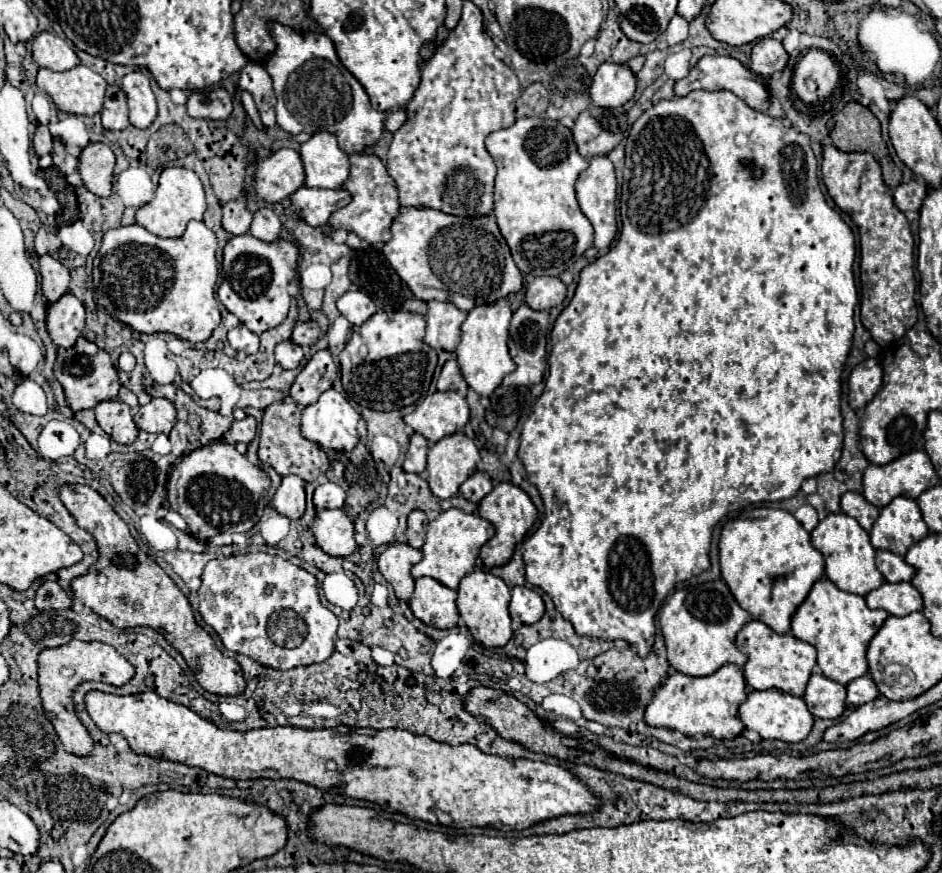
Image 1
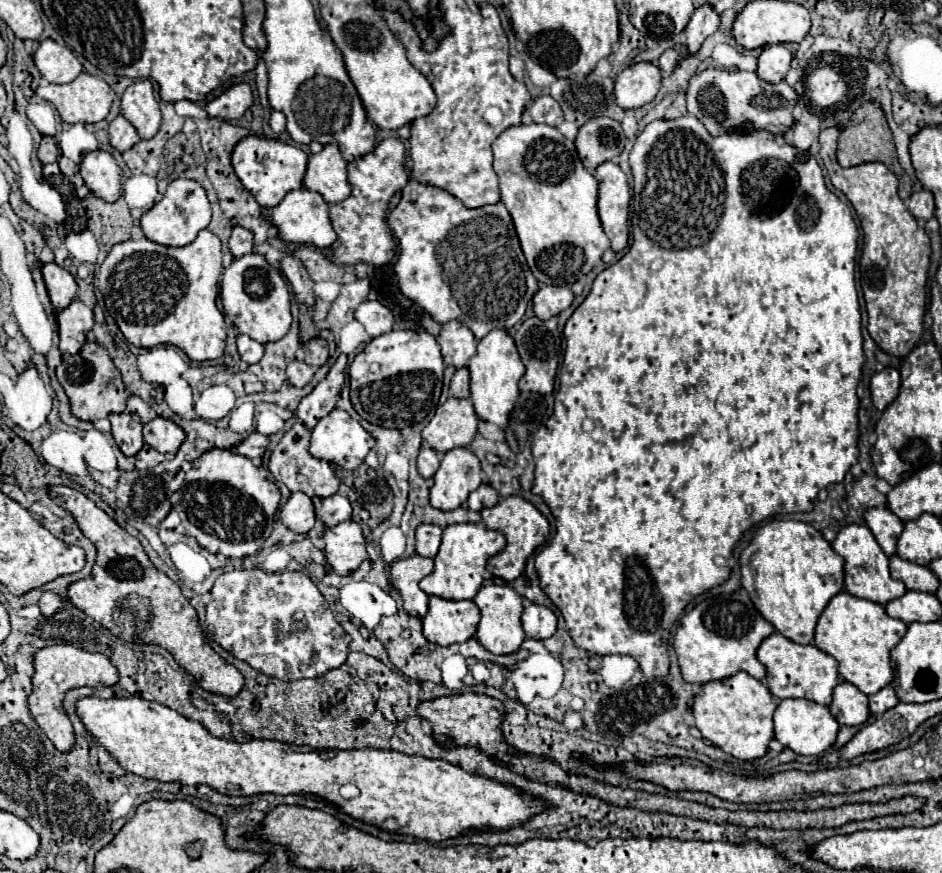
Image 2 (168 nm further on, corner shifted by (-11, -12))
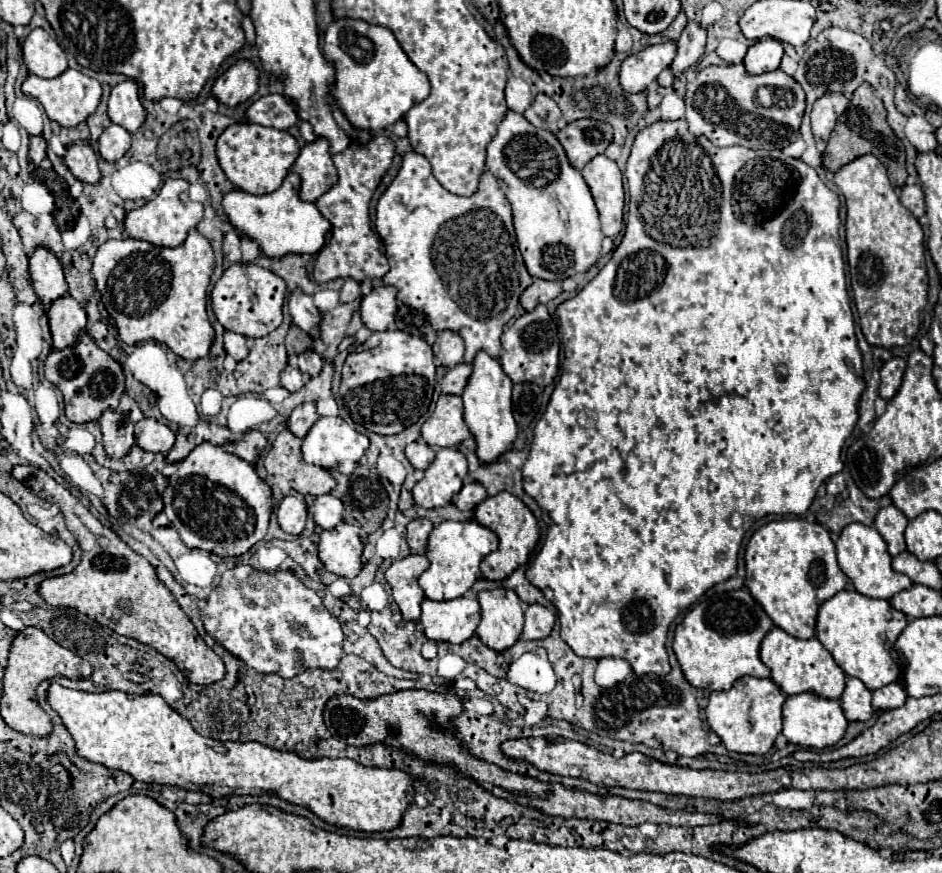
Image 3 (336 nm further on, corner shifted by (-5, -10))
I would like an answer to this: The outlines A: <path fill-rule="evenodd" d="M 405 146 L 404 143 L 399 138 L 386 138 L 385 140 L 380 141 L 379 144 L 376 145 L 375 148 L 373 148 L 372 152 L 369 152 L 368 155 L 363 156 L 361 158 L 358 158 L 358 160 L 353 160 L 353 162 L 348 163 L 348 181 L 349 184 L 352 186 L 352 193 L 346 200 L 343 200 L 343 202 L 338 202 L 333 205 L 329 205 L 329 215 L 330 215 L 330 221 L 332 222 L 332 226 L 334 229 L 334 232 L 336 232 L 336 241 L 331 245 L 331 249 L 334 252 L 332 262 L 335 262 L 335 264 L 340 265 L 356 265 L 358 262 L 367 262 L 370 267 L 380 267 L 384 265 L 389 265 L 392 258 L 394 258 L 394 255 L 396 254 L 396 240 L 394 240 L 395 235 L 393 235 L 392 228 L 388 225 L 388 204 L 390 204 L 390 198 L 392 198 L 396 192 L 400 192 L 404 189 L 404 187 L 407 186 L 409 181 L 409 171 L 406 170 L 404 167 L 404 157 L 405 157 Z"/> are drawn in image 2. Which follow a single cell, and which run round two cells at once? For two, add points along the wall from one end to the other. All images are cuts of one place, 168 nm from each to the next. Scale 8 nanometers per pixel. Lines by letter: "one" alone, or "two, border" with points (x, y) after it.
A: one

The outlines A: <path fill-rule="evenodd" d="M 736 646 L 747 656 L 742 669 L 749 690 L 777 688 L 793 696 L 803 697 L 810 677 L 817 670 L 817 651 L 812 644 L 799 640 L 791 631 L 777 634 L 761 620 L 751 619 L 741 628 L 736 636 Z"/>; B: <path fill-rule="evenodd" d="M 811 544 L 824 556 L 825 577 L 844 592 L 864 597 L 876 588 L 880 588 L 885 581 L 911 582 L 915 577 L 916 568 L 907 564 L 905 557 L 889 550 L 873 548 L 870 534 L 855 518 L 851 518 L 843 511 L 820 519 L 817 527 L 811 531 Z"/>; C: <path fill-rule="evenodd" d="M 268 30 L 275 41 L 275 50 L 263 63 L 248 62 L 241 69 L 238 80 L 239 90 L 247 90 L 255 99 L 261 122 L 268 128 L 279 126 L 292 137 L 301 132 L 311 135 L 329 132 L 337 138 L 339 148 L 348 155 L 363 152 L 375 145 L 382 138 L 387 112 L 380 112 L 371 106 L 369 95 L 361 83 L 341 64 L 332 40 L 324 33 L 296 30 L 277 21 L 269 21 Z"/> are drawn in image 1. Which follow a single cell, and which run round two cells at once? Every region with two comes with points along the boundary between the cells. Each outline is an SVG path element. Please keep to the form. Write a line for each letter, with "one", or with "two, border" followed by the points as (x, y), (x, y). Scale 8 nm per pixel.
A: one
B: two, border (876, 549), (875, 562), (885, 580)
C: two, border (262, 63), (262, 67), (272, 83), (272, 90), (276, 99), (274, 106), (276, 125)

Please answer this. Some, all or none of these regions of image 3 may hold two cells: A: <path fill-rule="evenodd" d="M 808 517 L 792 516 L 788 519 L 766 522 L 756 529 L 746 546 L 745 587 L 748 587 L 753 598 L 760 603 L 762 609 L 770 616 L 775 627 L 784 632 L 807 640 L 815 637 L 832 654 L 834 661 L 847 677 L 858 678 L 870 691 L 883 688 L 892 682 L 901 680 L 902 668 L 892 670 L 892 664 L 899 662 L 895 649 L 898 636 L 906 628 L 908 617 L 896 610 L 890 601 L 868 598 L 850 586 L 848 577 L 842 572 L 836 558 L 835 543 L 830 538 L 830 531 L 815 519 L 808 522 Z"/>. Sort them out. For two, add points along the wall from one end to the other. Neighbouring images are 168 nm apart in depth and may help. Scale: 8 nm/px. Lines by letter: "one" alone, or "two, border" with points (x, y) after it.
A: two, border (849, 587), (838, 591), (819, 606), (815, 623), (815, 636)

